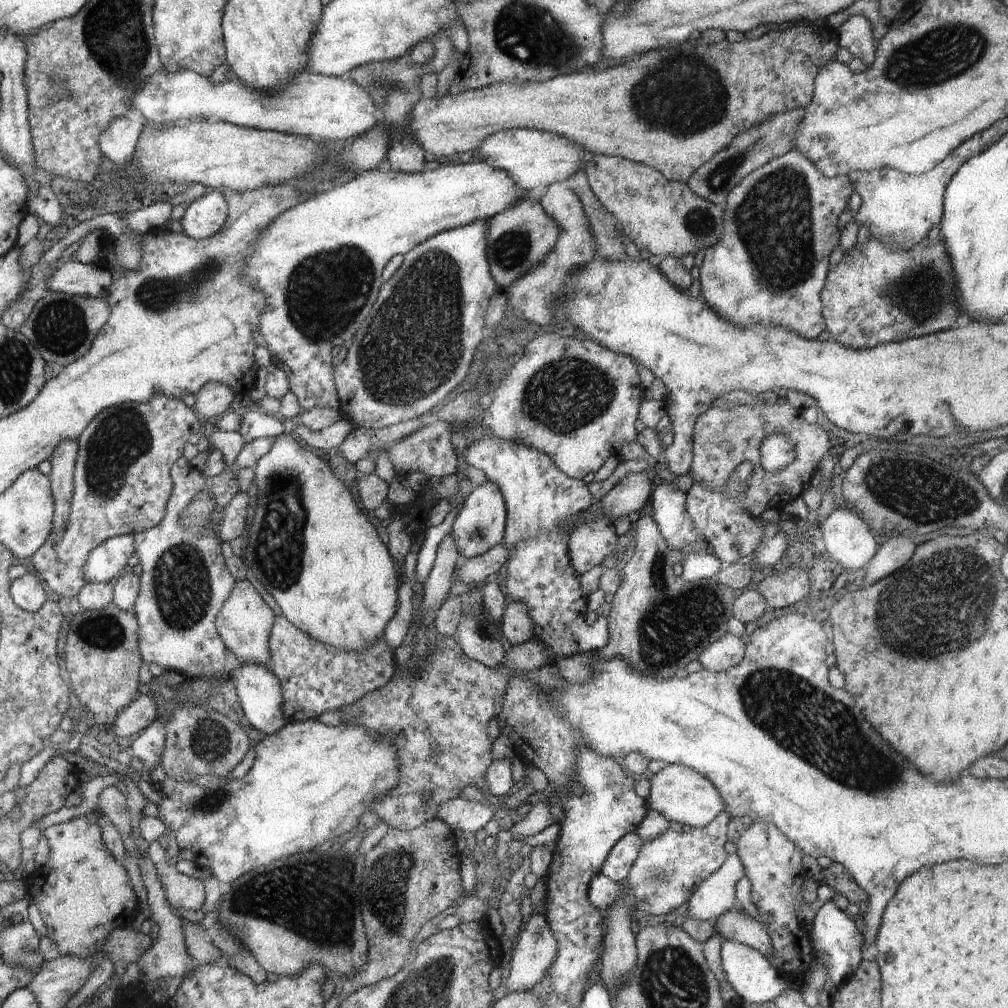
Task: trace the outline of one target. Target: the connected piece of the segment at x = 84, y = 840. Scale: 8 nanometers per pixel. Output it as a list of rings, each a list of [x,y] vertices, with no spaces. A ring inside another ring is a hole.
[[[96,809],[90,814],[74,818],[70,822],[53,825],[42,831],[41,834],[47,835],[49,840],[50,859],[40,868],[31,868],[26,880],[30,903],[36,906],[44,919],[48,933],[45,936],[56,944],[61,956],[87,958],[96,955],[110,939],[113,931],[131,927],[140,912],[139,901],[125,866],[116,861],[102,841],[97,822],[98,815],[102,814]]]

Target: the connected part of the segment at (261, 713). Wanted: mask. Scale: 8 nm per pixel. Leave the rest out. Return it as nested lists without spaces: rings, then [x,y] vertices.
[[[241,663],[241,666],[232,671],[228,677],[234,681],[241,710],[246,715],[248,722],[258,732],[262,732],[265,737],[270,737],[278,733],[284,726],[287,726],[289,721],[283,712],[282,686],[271,671],[268,671],[264,666]]]

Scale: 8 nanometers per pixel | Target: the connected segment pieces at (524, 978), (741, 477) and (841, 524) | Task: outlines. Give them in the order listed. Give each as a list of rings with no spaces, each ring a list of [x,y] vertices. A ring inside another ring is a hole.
[[[534,913],[520,932],[518,944],[510,961],[510,974],[506,980],[506,993],[526,993],[532,991],[546,975],[556,957],[558,948],[545,916]]]
[[[749,463],[740,464],[724,487],[712,491],[703,483],[694,483],[684,499],[686,513],[695,523],[695,528],[704,534],[706,541],[711,545],[713,556],[721,561],[723,567],[751,557],[763,538],[764,520],[742,511],[737,498],[737,494],[745,489],[745,484],[752,471]]]
[[[837,509],[821,527],[822,540],[831,559],[855,573],[879,548],[867,524],[848,509]]]

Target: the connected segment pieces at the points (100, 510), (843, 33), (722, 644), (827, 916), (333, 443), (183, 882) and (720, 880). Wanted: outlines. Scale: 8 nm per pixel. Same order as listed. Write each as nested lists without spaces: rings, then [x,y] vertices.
[[[155,395],[146,403],[125,403],[100,412],[78,438],[78,453],[73,473],[74,493],[71,512],[63,540],[54,545],[47,542],[31,557],[38,576],[60,596],[63,601],[78,597],[86,582],[81,569],[92,549],[117,535],[136,535],[155,528],[164,519],[167,505],[173,492],[171,469],[183,456],[184,447],[191,434],[202,431],[200,420],[193,408],[188,408],[180,399]]]
[[[852,16],[836,32],[839,36],[837,42],[847,48],[855,58],[862,60],[864,64],[877,62],[872,26],[864,16]]]
[[[727,633],[708,646],[697,661],[708,671],[718,673],[737,666],[745,656],[745,645],[740,637]]]
[[[827,901],[814,918],[810,928],[809,937],[813,944],[813,949],[822,952],[828,964],[828,977],[834,983],[834,989],[845,984],[856,970],[863,964],[863,947],[865,946],[865,938],[858,930],[855,922],[851,917],[840,910],[832,901]]]
[[[344,418],[323,432],[310,430],[304,425],[291,427],[297,438],[305,440],[309,446],[324,450],[339,448],[352,429],[352,425]]]
[[[158,842],[149,844],[147,853],[157,866],[157,876],[167,902],[172,908],[200,911],[205,904],[205,889],[200,880],[178,872],[173,858],[173,846]]]
[[[727,854],[722,867],[708,876],[689,901],[689,914],[674,918],[669,924],[682,926],[686,917],[698,920],[712,920],[722,917],[726,912],[737,907],[735,885],[746,877],[744,866],[738,854]]]

